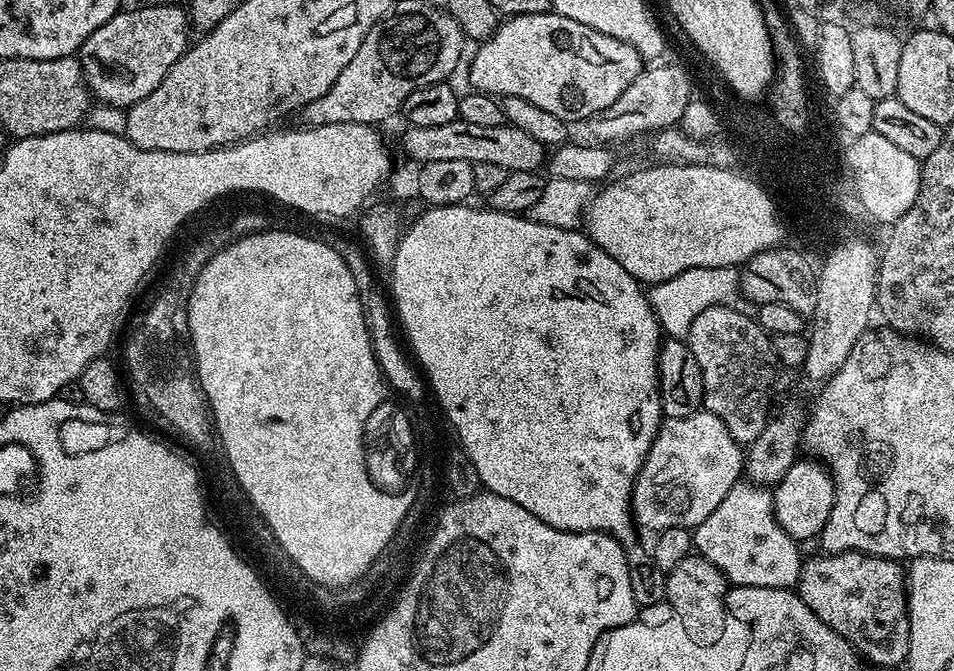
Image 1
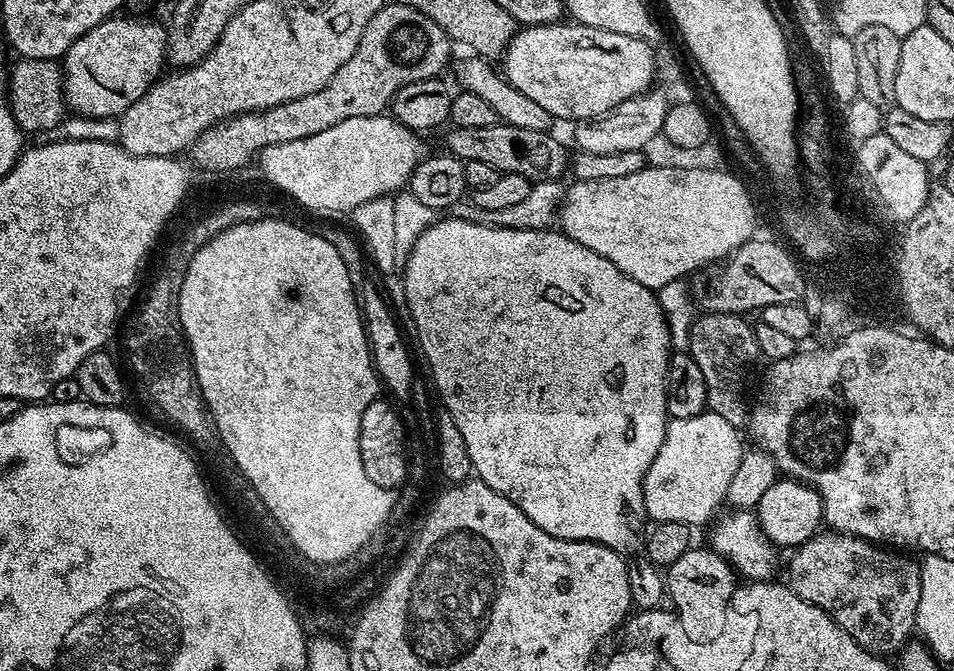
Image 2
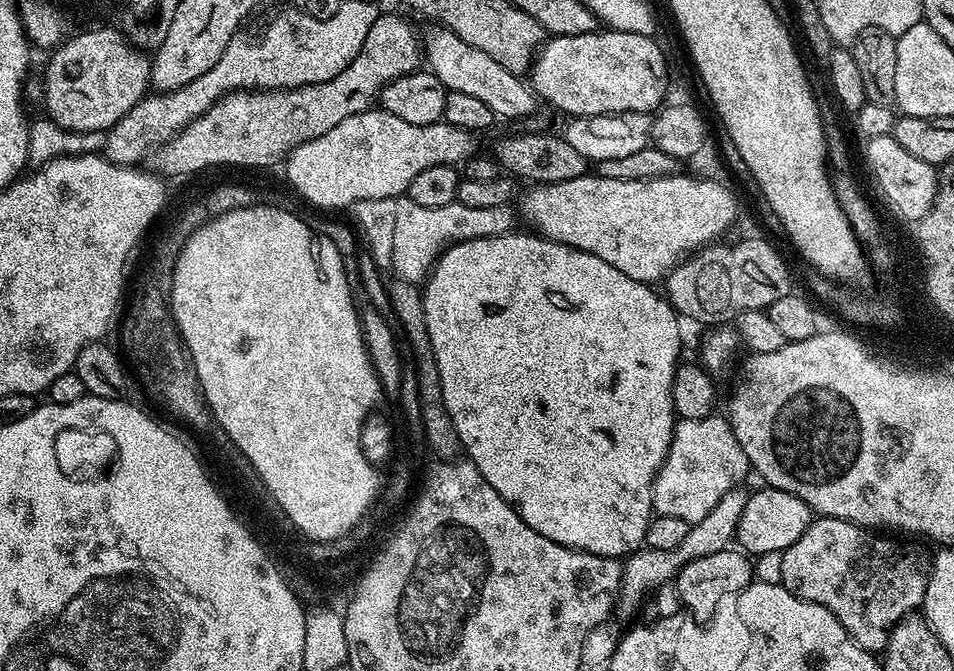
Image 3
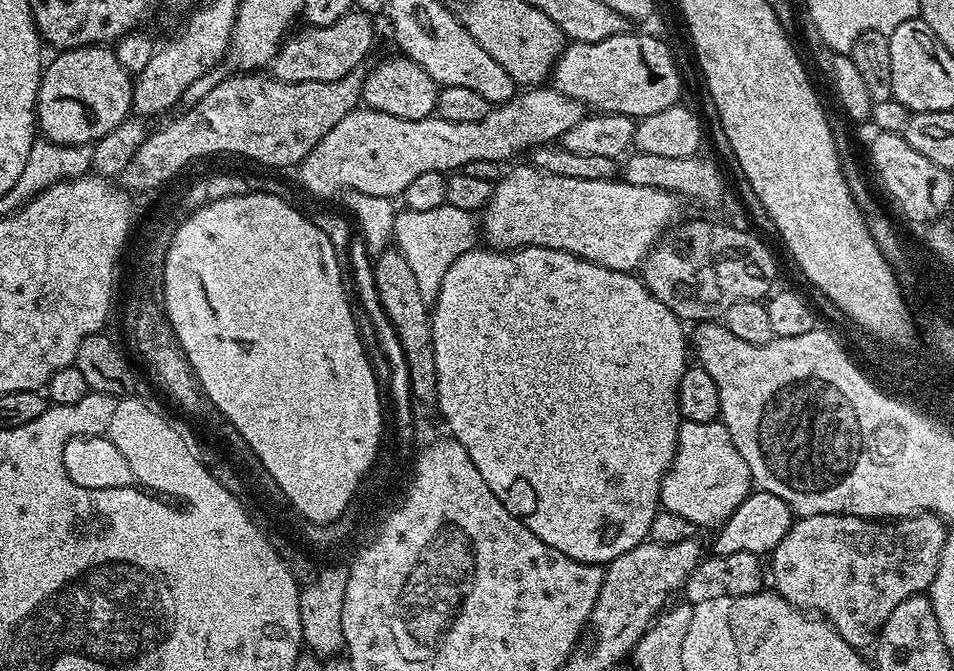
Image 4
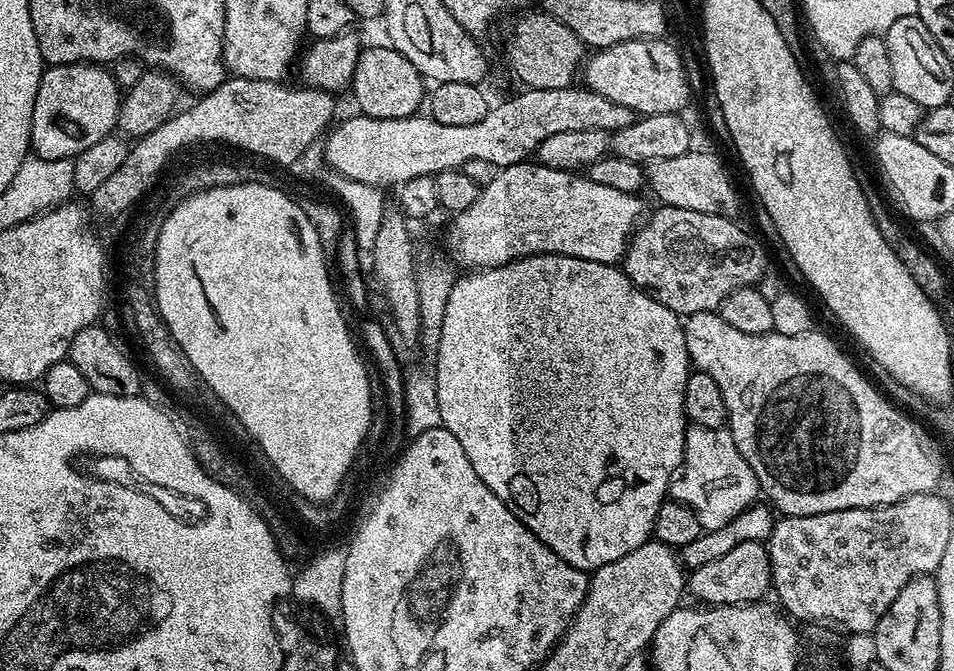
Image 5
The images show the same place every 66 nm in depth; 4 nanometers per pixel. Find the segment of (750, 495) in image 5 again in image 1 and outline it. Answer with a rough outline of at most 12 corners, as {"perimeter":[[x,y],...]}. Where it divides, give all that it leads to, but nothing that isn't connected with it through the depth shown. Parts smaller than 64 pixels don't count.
{"perimeter":[[706,411],[665,419],[632,488],[652,534],[694,530],[745,453]]}

